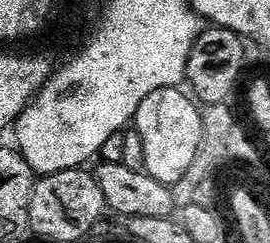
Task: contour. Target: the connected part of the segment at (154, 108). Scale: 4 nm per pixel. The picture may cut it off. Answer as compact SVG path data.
M180 88L160 89L147 95L135 118L135 132L143 139L145 172L159 183L172 187L195 163L205 139L205 128L198 102Z

